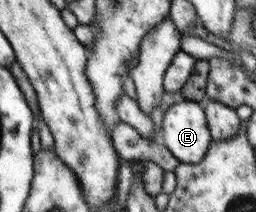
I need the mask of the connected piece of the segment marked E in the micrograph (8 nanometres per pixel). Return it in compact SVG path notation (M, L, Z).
M182 99L164 112L161 140L181 163L200 163L211 144L204 105Z

